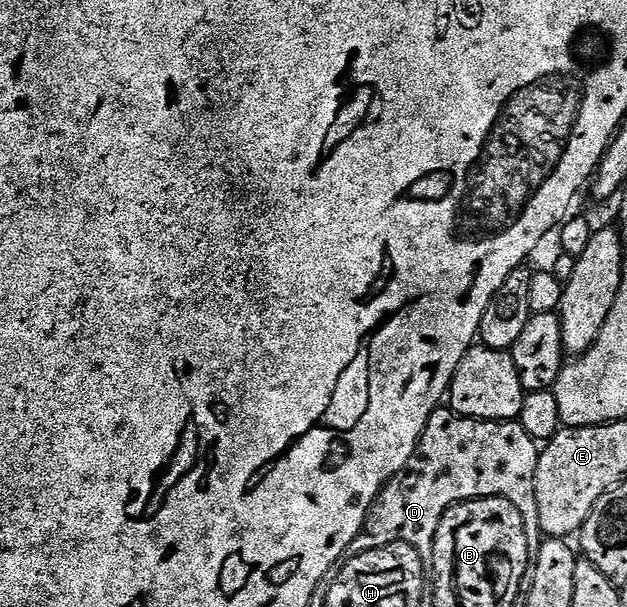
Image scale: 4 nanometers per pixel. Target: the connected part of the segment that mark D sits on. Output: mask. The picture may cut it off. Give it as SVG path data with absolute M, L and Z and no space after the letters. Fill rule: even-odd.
M447 406L437 407L422 433L420 444L410 457L407 468L398 472L393 482L384 484L376 501L372 503L364 527L354 537L354 541L350 541L346 552L347 558L358 557L368 550L394 542L409 543L416 547L423 557L431 556L442 517L454 504L464 503L470 499L497 495L513 503L525 517L536 516L538 505L534 493L534 477L540 453L541 448L537 440L532 439L530 433L526 433L526 429L519 421L495 423L485 419L467 419L465 415L458 415Z

